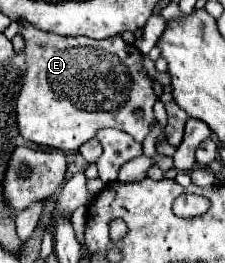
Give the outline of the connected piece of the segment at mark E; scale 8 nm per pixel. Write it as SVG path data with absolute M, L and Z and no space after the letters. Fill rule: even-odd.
M20 22L20 34L26 40L26 80L18 96L18 128L26 140L70 152L102 128L122 130L136 142L146 138L156 100L144 70L144 56L136 46L126 44L122 36L92 40L46 34L28 22ZM136 110L142 110L142 116Z

